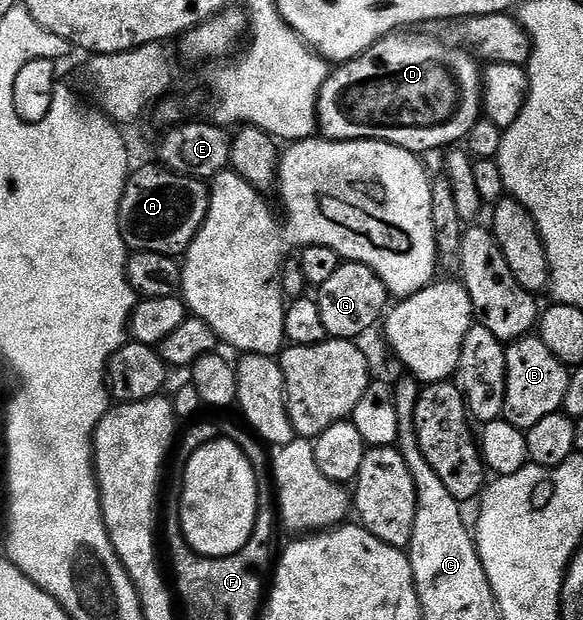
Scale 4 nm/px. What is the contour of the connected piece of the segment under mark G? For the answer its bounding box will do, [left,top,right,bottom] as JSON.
[315,261,391,341]

